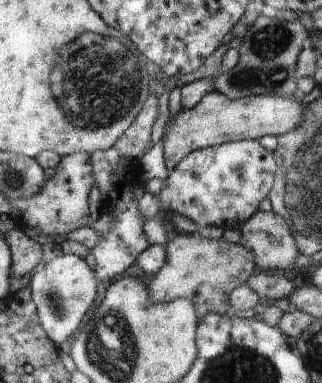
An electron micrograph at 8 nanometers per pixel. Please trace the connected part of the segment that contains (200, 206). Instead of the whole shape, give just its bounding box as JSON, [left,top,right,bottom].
[159,140,277,230]

